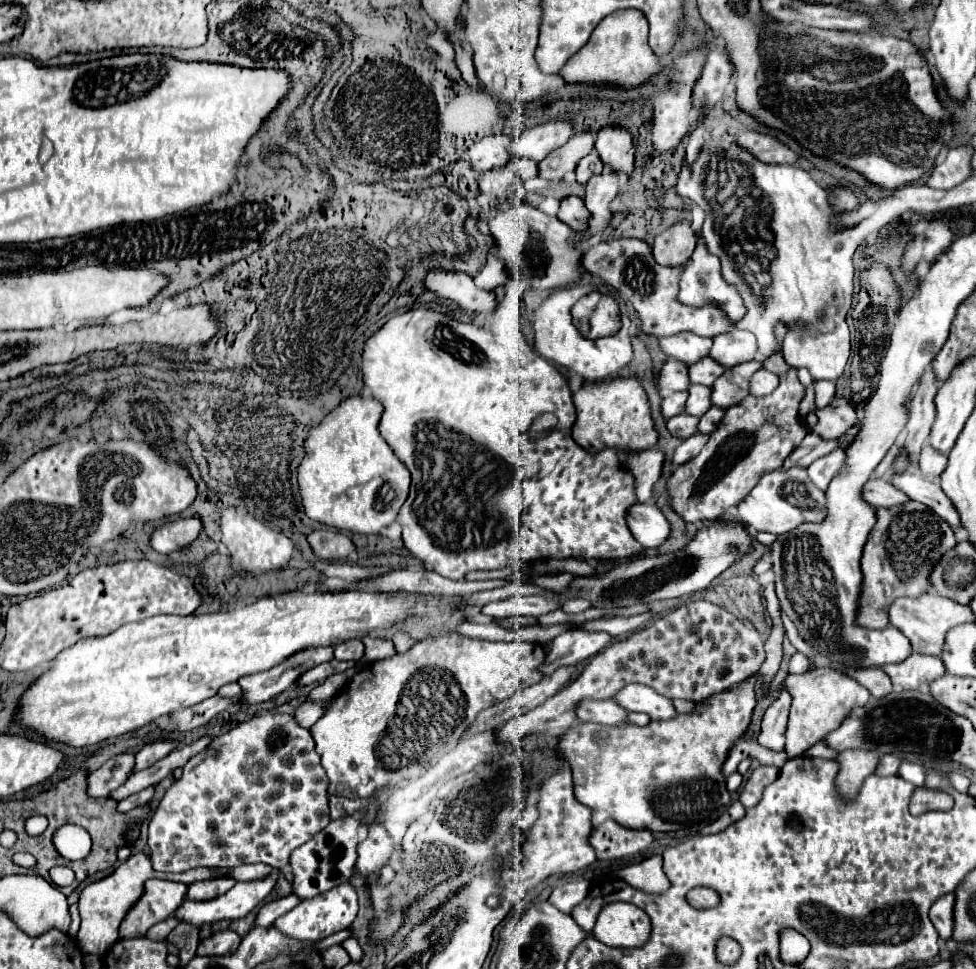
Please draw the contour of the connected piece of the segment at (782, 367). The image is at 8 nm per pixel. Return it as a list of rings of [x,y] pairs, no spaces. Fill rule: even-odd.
[[[775,353],[769,359],[765,359],[765,369],[771,371],[771,373],[775,373],[777,377],[783,377],[789,371],[789,365],[783,361],[783,357],[779,353]]]

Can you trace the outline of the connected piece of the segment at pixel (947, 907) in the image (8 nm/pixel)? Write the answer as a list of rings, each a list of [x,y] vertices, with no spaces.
[[[949,893],[941,895],[929,911],[929,917],[943,941],[951,939],[953,933],[953,907],[955,907],[955,893]]]

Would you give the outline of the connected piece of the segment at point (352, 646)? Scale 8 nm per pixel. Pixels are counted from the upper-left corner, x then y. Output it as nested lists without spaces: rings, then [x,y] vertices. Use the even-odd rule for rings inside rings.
[[[351,639],[351,641],[345,641],[345,643],[337,645],[337,659],[339,661],[355,661],[355,663],[359,663],[361,657],[363,657],[361,639]]]

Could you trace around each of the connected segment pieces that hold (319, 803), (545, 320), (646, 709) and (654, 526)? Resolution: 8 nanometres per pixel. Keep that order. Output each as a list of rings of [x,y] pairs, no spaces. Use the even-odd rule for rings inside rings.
[[[267,711],[263,715],[255,715],[253,719],[239,723],[239,727],[213,739],[213,743],[209,743],[209,747],[205,747],[201,753],[197,753],[195,757],[191,757],[185,763],[181,779],[177,779],[167,789],[167,793],[163,795],[159,807],[155,809],[155,813],[149,821],[149,841],[147,843],[151,849],[151,863],[153,863],[155,871],[165,871],[165,873],[183,873],[183,871],[195,869],[195,867],[237,867],[237,865],[245,865],[245,863],[265,863],[265,865],[271,865],[273,869],[283,869],[285,865],[289,865],[291,851],[297,849],[299,845],[303,845],[305,841],[309,841],[313,835],[317,835],[329,823],[329,801],[327,799],[329,799],[327,779],[325,779],[325,771],[319,763],[319,755],[315,753],[315,743],[313,743],[311,733],[307,729],[299,727],[297,721],[285,713]]]
[[[569,285],[555,289],[543,305],[535,313],[533,329],[535,329],[535,349],[545,359],[557,363],[559,367],[573,367],[583,379],[601,381],[621,367],[625,367],[633,357],[633,345],[631,345],[631,327],[635,323],[635,313],[629,307],[623,307],[623,329],[615,335],[607,335],[601,339],[585,339],[577,331],[577,327],[571,323],[571,307],[577,303],[579,297],[587,295],[593,287],[591,285]]]
[[[639,683],[625,685],[623,689],[619,689],[615,693],[613,699],[625,711],[641,711],[641,713],[651,715],[651,719],[671,719],[673,715],[677,715],[673,703],[669,699],[665,699],[651,687],[645,687]]]
[[[637,503],[629,509],[629,529],[647,549],[657,549],[671,535],[671,525],[657,505]]]

